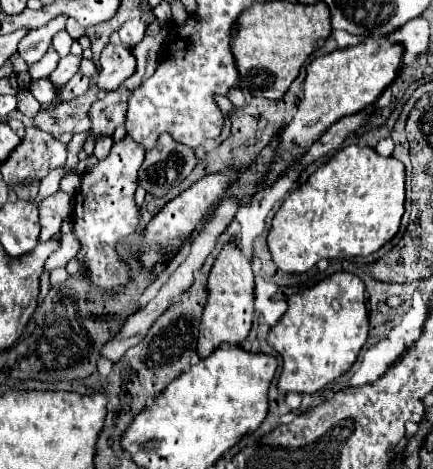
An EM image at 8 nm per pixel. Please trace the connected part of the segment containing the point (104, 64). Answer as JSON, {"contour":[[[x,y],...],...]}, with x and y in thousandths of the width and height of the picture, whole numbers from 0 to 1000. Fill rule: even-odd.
{"contour":[[[252,92],[229,126],[229,190],[261,194],[312,151],[307,109],[284,92]]]}

